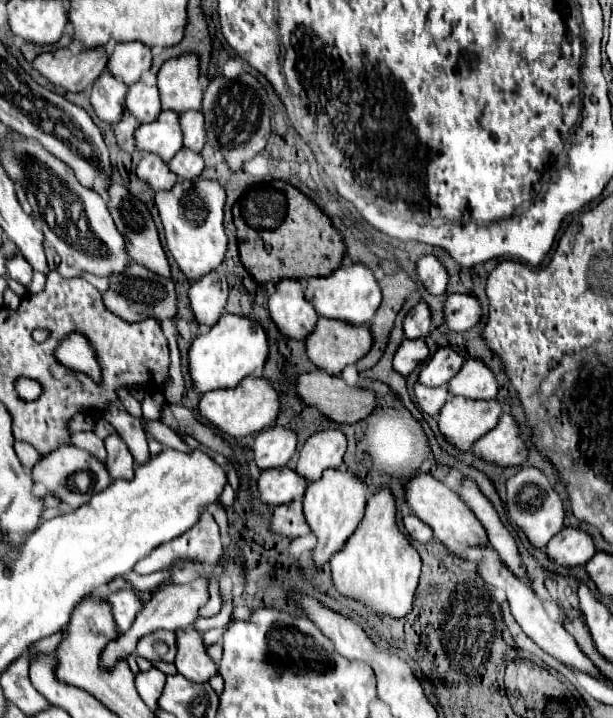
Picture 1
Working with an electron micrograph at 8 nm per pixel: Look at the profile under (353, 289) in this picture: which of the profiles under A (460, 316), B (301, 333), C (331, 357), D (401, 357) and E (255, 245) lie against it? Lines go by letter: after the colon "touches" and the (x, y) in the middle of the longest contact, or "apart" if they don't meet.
A: apart
B: touches (308, 301)
C: touches (342, 321)
D: apart
E: touches (322, 276)

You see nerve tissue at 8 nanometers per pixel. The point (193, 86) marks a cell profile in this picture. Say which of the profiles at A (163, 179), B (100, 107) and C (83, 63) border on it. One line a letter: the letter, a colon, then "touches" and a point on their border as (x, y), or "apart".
A: apart
B: apart
C: apart

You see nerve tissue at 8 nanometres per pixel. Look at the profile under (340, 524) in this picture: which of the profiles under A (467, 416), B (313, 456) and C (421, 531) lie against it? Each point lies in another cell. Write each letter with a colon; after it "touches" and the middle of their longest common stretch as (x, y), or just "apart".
A: apart
B: touches (322, 473)
C: apart

